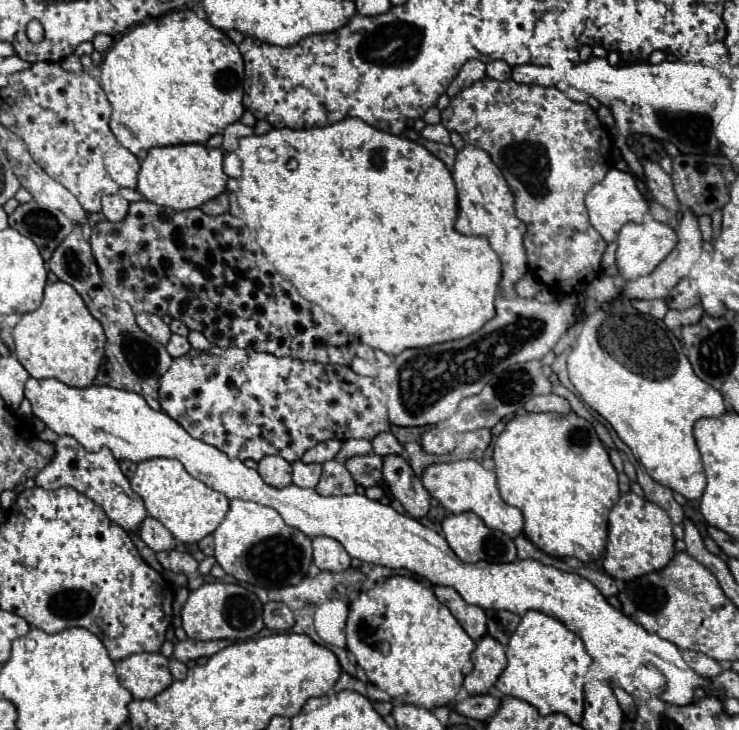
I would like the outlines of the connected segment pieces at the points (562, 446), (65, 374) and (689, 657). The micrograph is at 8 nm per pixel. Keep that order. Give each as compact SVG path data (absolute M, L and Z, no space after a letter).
M574 412L514 416L496 438L494 462L500 496L506 504L522 510L524 534L532 544L550 556L572 556L581 562L595 562L604 554L608 540L608 512L620 498L618 472L588 420Z
M50 282L44 288L40 308L22 316L12 330L14 354L32 378L56 378L68 386L90 386L104 358L106 336L102 324L90 314L80 294L66 282Z
M684 650L684 652L682 652L682 658L684 658L684 662L686 662L696 674L700 674L700 676L704 676L704 678L714 678L714 676L718 676L718 674L722 672L720 664L718 664L714 658L706 656L706 654L700 654L700 652L694 652L694 650Z

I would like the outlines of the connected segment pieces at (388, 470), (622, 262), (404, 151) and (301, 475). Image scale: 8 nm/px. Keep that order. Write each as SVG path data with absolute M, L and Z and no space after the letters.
M398 454L384 456L382 460L384 460L382 476L388 488L392 490L394 498L400 500L400 504L410 516L414 518L426 516L430 510L430 498L426 488L422 486L422 480L414 474L410 464Z
M656 220L650 222L642 222L642 224L634 224L628 222L626 226L622 226L620 236L618 236L618 250L616 250L616 266L618 266L618 274L624 282L632 282L640 276L648 276L676 246L676 232Z
M344 118L344 120L336 122L336 124L322 126L322 128L308 128L308 130L274 128L274 130L270 130L270 132L264 134L264 136L256 136L256 134L252 134L252 136L240 138L240 146L238 146L238 150L236 150L236 156L238 156L240 162L242 162L242 176L238 178L240 188L238 188L238 192L236 192L236 204L238 204L238 208L244 212L244 220L246 220L248 228L254 232L256 242L260 244L264 256L266 256L266 258L276 266L276 270L278 270L286 280L290 280L290 282L296 286L296 290L300 292L302 298L306 298L308 302L318 304L326 314L330 314L334 320L338 320L338 322L344 326L344 330L346 330L348 334L360 338L360 340L362 340L364 344L368 344L370 348L374 348L374 350L382 350L382 352L388 354L388 356L390 356L390 354L392 354L392 356L398 356L398 354L400 354L402 350L406 350L406 348L426 348L426 346L440 344L440 342L448 342L448 340L454 340L454 338L466 338L466 336L474 334L474 330L480 330L480 328L482 328L482 326L492 318L492 316L494 316L494 300L496 300L496 294L498 294L498 282L500 282L500 278L502 278L502 266L500 266L500 260L498 260L496 252L490 248L490 244L488 244L486 238L472 238L472 236L458 234L458 232L454 230L454 222L456 222L456 214L458 214L458 200L456 200L456 186L454 186L452 174L450 174L450 170L444 166L444 162L442 162L440 158L436 158L434 154L430 154L430 152L426 150L424 144L420 144L420 142L412 142L412 140L408 140L408 138L394 136L394 134L384 132L384 130L376 130L376 128L368 126L368 124L366 124L364 120L360 120L360 118Z
M302 460L294 462L294 484L300 488L316 488L320 474L322 474L322 464L306 464Z

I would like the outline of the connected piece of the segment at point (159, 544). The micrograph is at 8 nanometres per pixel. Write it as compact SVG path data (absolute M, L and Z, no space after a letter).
M146 518L140 526L140 538L154 550L154 552L162 552L162 550L172 550L176 546L176 538L172 536L172 532L168 528L164 528L158 520L154 518Z

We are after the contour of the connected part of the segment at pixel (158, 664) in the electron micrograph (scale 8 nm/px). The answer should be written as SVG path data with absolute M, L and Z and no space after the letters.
M132 654L116 662L116 674L134 698L154 698L174 682L164 654Z

